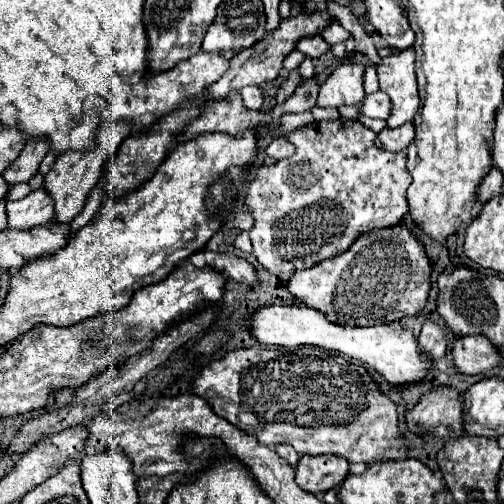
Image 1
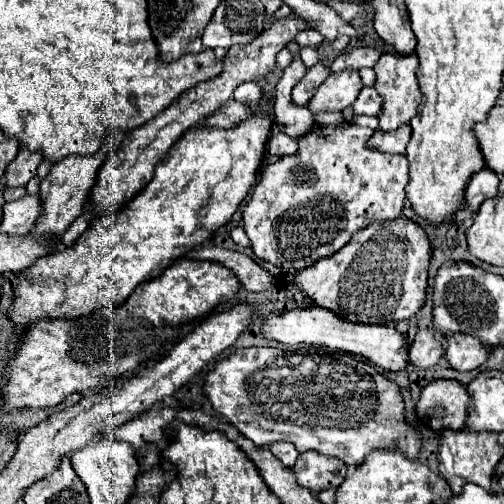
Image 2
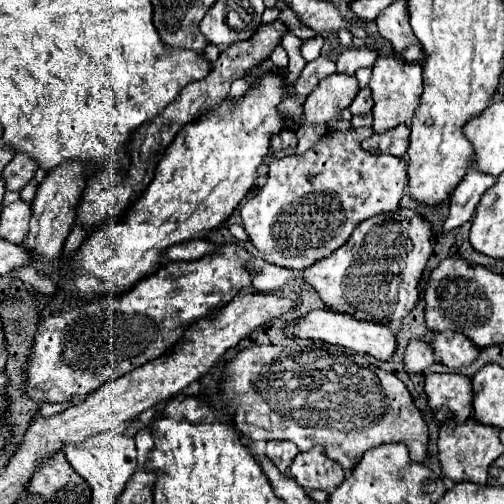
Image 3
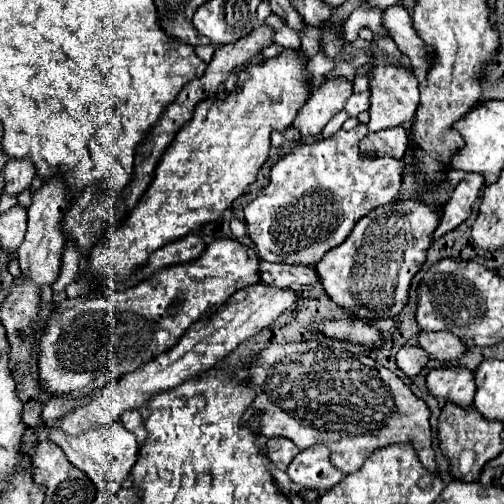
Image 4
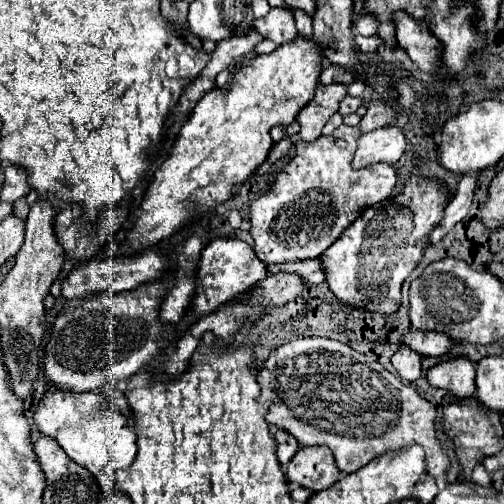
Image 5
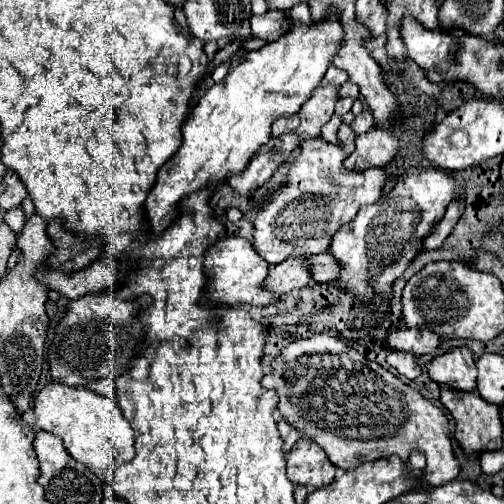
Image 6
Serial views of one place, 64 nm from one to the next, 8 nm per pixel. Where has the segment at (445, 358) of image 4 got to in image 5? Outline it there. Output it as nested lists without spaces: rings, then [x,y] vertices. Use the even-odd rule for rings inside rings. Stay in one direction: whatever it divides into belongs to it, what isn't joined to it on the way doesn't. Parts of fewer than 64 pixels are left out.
[[[410,330],[404,336],[404,346],[412,348],[424,356],[444,356],[452,350],[452,340],[444,332]]]

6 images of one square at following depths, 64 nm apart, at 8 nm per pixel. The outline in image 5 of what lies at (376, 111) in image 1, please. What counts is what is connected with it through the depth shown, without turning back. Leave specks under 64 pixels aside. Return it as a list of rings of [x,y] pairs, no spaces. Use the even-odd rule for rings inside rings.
[[[346,96],[342,102],[340,102],[340,114],[346,116],[346,114],[352,114],[358,110],[358,106],[362,104],[362,98],[354,98],[354,96]]]

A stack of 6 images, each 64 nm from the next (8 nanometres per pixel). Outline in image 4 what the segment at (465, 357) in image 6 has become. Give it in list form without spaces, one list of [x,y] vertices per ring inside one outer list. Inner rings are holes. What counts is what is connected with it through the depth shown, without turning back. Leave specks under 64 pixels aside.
[[[464,366],[430,370],[430,374],[426,376],[426,386],[434,398],[442,398],[444,402],[452,402],[464,410],[472,406],[476,392],[474,374]]]

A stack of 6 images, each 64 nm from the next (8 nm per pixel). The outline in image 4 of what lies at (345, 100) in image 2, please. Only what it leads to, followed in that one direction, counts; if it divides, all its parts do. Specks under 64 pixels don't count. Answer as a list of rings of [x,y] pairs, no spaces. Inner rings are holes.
[[[332,78],[312,88],[310,98],[300,108],[300,116],[294,120],[302,134],[302,142],[314,142],[330,118],[344,108],[348,96],[352,96],[352,82],[346,78]]]

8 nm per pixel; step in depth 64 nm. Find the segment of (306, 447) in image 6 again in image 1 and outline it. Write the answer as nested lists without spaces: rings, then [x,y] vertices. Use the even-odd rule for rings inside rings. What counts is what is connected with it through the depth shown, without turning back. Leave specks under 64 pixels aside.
[[[336,454],[302,456],[296,466],[296,484],[312,494],[324,494],[344,482],[348,460]]]

